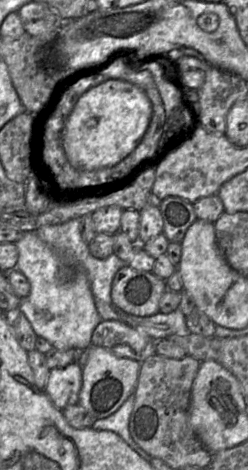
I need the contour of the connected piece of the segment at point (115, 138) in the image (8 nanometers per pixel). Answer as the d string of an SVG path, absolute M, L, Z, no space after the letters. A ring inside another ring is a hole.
M117 79L89 89L77 101L62 130L62 146L76 169L95 170L116 165L142 140L151 120L152 107L138 86Z

